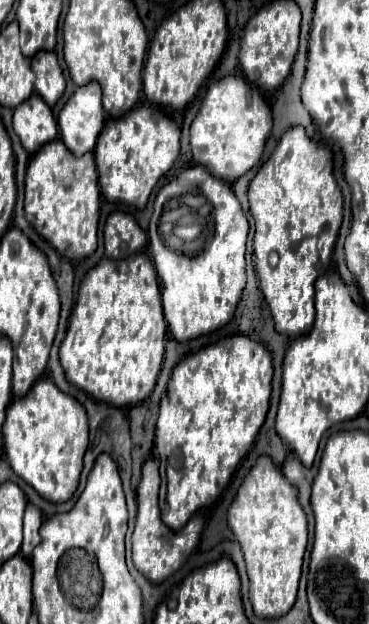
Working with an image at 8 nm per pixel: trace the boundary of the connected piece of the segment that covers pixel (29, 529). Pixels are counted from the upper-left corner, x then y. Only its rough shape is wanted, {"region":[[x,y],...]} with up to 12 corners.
{"region":[[25,508],[21,554],[31,556],[41,542],[41,510]]}

